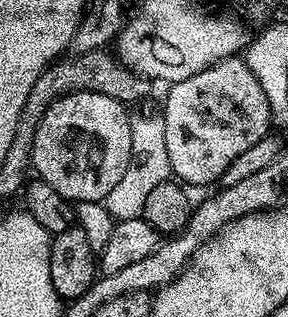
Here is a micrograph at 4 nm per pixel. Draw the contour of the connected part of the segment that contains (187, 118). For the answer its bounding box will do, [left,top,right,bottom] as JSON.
[160,56,271,185]

